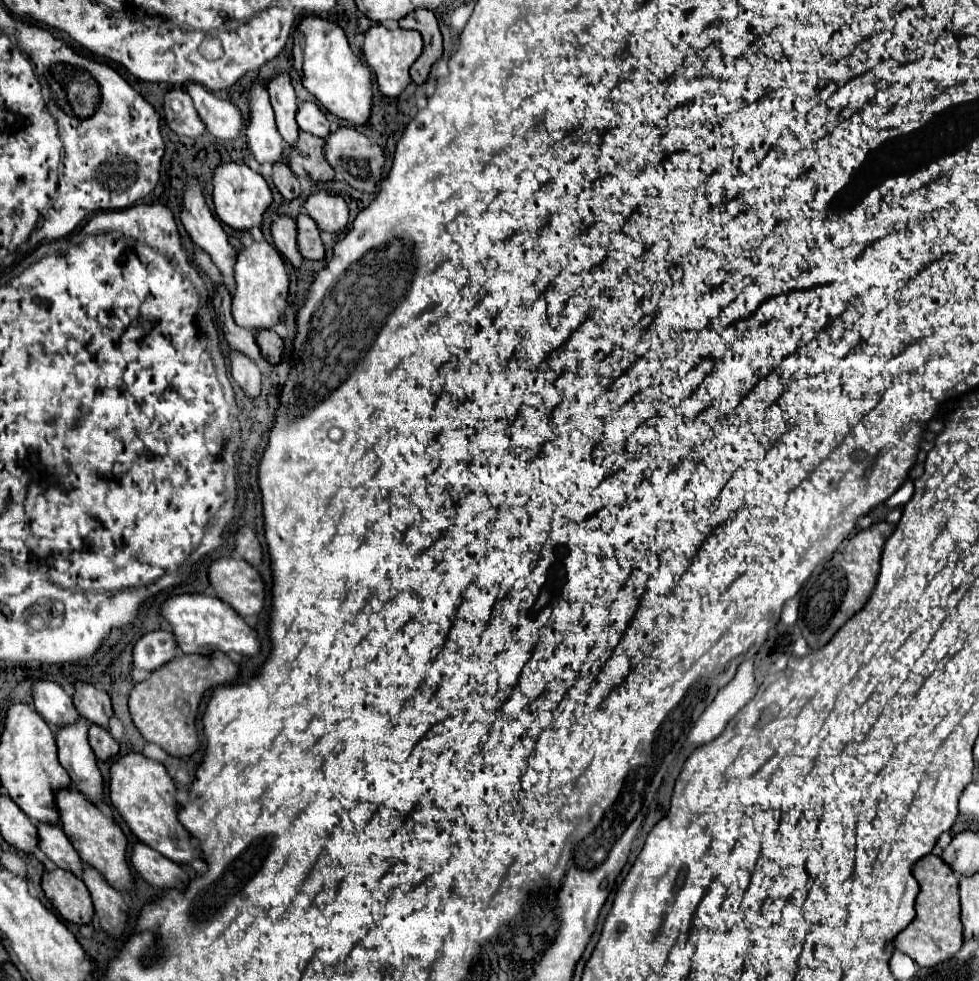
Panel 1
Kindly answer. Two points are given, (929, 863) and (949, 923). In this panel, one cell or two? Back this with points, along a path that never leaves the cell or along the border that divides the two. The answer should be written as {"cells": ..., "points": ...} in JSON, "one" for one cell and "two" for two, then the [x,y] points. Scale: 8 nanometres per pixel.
{"cells":"one","points":[[941,894]]}

